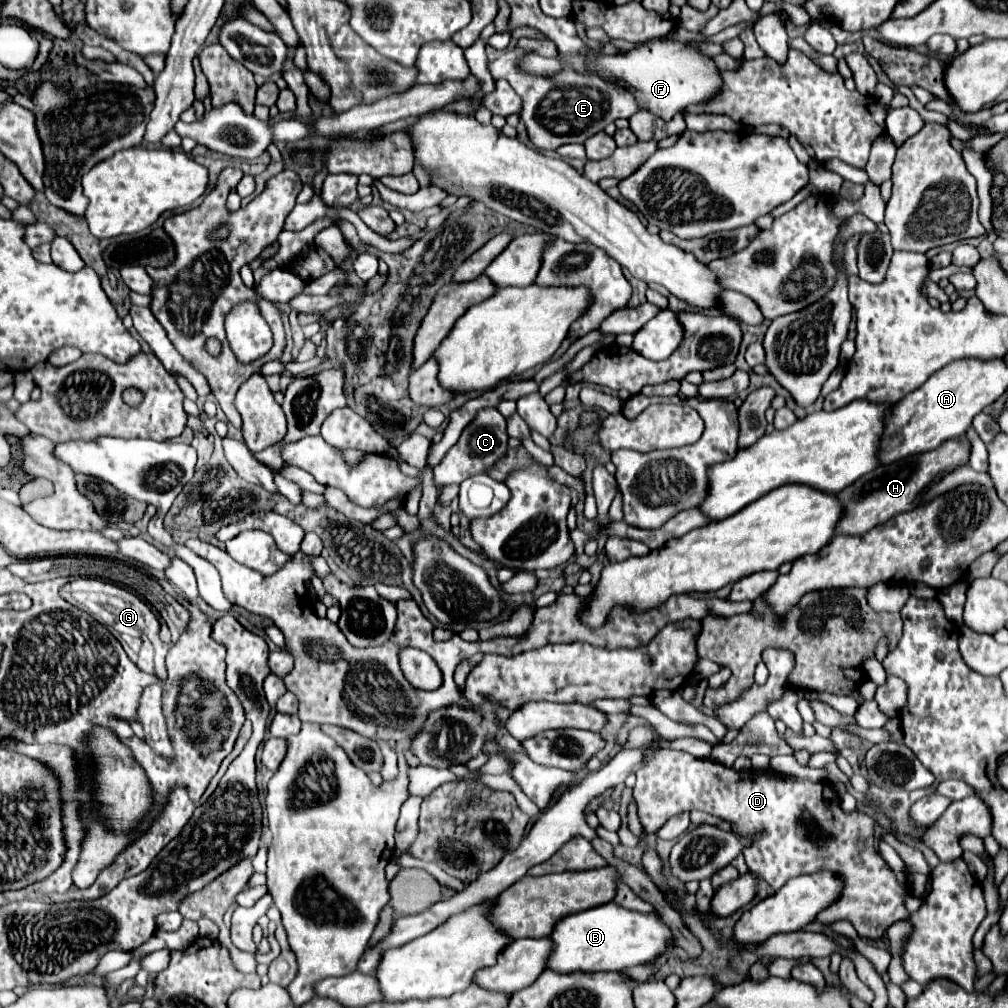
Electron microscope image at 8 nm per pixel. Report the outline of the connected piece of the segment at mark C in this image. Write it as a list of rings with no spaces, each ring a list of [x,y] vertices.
[[[486,408],[482,410],[474,422],[470,422],[460,440],[444,454],[442,462],[434,468],[434,486],[438,490],[442,490],[444,486],[450,486],[450,484],[460,484],[462,480],[474,476],[474,474],[482,474],[486,472],[490,466],[494,466],[500,458],[506,456],[508,452],[508,432],[506,432],[506,426],[504,426],[504,416],[496,410],[496,408]]]

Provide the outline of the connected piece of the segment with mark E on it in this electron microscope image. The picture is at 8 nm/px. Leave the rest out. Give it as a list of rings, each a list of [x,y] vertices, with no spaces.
[[[522,38],[518,42],[516,50],[506,52],[498,60],[490,62],[488,68],[492,70],[492,76],[496,80],[498,78],[508,80],[510,86],[516,90],[516,94],[522,98],[520,118],[524,120],[524,124],[528,128],[530,142],[538,150],[556,150],[558,146],[572,144],[572,142],[584,144],[584,140],[602,132],[614,120],[630,118],[638,110],[634,98],[628,92],[612,88],[596,76],[582,76],[582,74],[576,74],[572,70],[564,70],[564,72],[556,74],[554,78],[540,78],[540,76],[522,74],[516,64],[530,50],[534,50],[542,56],[556,56],[554,42],[550,42],[550,40],[540,42],[540,40]]]

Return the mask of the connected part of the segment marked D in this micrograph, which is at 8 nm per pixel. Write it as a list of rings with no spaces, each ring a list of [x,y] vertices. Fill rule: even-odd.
[[[668,748],[660,750],[660,752],[656,752],[656,754],[648,754],[646,766],[640,768],[640,774],[636,774],[636,776],[638,776],[638,780],[636,780],[636,786],[634,786],[634,802],[636,802],[636,808],[638,808],[640,824],[644,826],[644,832],[646,832],[646,834],[656,834],[656,832],[666,824],[666,820],[668,820],[672,814],[702,810],[702,812],[708,812],[708,814],[712,814],[712,816],[720,816],[720,818],[728,820],[728,822],[732,824],[732,828],[738,828],[733,829],[733,831],[742,836],[756,835],[756,842],[752,842],[751,846],[746,847],[742,853],[744,858],[746,858],[748,870],[750,870],[752,874],[756,874],[758,878],[762,878],[764,882],[768,882],[774,890],[780,890],[790,878],[796,878],[796,876],[802,876],[802,874],[814,874],[814,872],[820,872],[820,870],[828,870],[828,872],[834,872],[836,876],[840,876],[842,882],[844,882],[842,894],[840,894],[840,898],[838,898],[836,902],[832,902],[832,906],[828,906],[826,910],[822,910],[822,912],[818,914],[818,922],[820,922],[820,924],[832,924],[832,922],[836,922],[836,920],[850,920],[850,922],[854,924],[854,928],[858,930],[860,936],[866,936],[866,938],[880,938],[880,936],[884,934],[884,930],[886,930],[890,924],[908,918],[908,910],[904,908],[904,892],[906,892],[906,888],[896,882],[894,872],[892,872],[892,870],[888,868],[888,864],[884,864],[884,860],[874,852],[874,846],[872,846],[872,842],[874,842],[874,822],[872,822],[872,818],[868,818],[868,816],[862,814],[862,812],[844,812],[844,810],[840,808],[840,798],[838,798],[838,794],[834,792],[834,788],[832,788],[830,782],[822,782],[822,784],[816,782],[816,784],[814,784],[814,782],[810,782],[810,780],[800,780],[800,778],[786,776],[786,774],[772,774],[772,776],[770,776],[770,774],[760,774],[760,772],[736,772],[736,770],[726,768],[726,766],[722,766],[722,764],[716,764],[716,762],[712,762],[712,760],[698,760],[698,758],[694,758],[694,756],[686,754],[686,752],[668,750]]]

